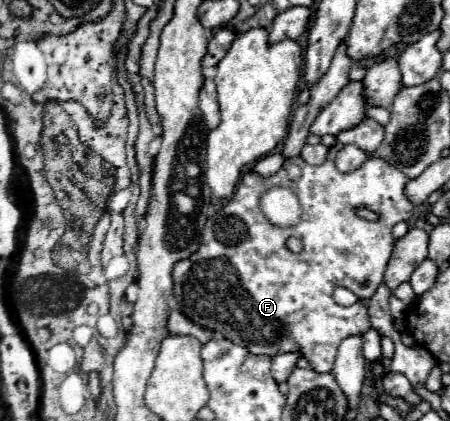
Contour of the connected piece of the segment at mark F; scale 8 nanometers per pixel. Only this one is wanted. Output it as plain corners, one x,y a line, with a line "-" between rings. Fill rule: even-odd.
364,118
354,128
348,128
336,136
336,144
330,148
328,158
320,166
306,164
302,158
288,158
284,160
284,166
268,178
258,176
256,172
246,172
234,192
234,196
226,202
226,206
206,222
202,244
196,254
192,254
188,260
180,260
174,266
174,296
182,308
182,312
196,324
206,326
210,330
222,332
226,338
230,338
234,344
242,344
252,354
264,354
264,356
276,356
284,352
300,352
316,372
330,372
334,366
334,358
338,352
338,346
348,336
362,336
370,328
368,310
364,304
352,304
352,306
338,306
332,298
332,292
336,286
352,290
358,298
370,298
376,288
384,280
384,270
390,260
394,238
392,228
394,224
408,220
414,212
414,204
408,200
404,188
410,182
404,172
398,168
392,168
382,158
370,156
366,162
352,170
352,172
340,172
334,164
336,154
348,146
354,144
362,152
374,152
380,142
384,140
384,126
380,126
372,118
-
288,166
300,166
302,176
298,180
290,180
286,170
-
284,186
298,192
300,204
304,204
304,214
296,226
290,228
276,228
270,224
270,220
260,212
260,196
268,188
-
366,208
374,212
376,220
358,218
356,210
-
288,236
296,236
302,240
304,250
300,254
294,254
286,248

